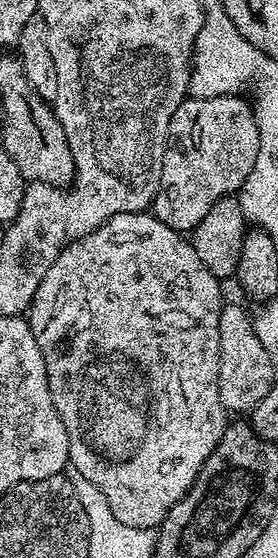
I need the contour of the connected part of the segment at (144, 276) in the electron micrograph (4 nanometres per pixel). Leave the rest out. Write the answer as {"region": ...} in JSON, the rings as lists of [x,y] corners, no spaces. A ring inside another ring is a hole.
{"region":[[[152,212],[120,213],[106,225],[100,225],[94,233],[70,241],[57,256],[47,275],[43,275],[39,291],[35,291],[33,301],[29,304],[27,320],[35,335],[35,343],[39,343],[39,351],[43,351],[51,399],[55,403],[55,411],[59,411],[59,419],[63,419],[63,427],[67,427],[69,465],[85,478],[91,479],[99,491],[103,491],[111,511],[115,511],[115,519],[127,523],[127,527],[156,530],[167,511],[171,511],[179,499],[189,494],[189,488],[195,483],[199,471],[225,434],[227,410],[219,399],[219,319],[223,308],[221,285],[219,278],[211,275],[211,271],[203,267],[199,255],[195,255],[192,240],[167,227],[167,223],[159,223]]]}

